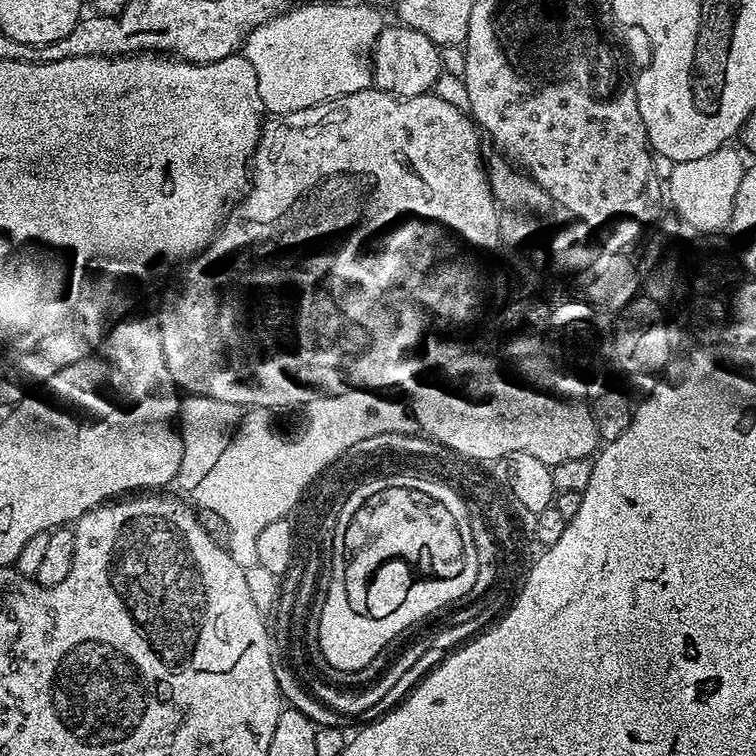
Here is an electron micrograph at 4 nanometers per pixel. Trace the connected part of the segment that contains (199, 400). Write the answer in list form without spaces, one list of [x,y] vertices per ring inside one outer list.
[[[189,393],[181,399],[177,427],[183,448],[182,461],[174,481],[175,487],[178,486],[188,494],[196,490],[203,476],[211,471],[211,468],[218,462],[219,455],[232,441],[247,413],[247,408],[241,403],[219,401],[216,398],[207,398],[206,395]]]

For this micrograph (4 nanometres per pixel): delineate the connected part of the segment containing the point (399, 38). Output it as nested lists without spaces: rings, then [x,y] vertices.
[[[386,26],[380,31],[376,45],[372,47],[372,79],[375,87],[381,88],[395,96],[422,96],[433,91],[432,88],[440,80],[440,52],[441,49],[426,34],[407,26]]]

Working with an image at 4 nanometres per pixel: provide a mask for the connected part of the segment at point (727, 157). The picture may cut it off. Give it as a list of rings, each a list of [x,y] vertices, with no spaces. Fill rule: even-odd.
[[[732,146],[719,148],[714,154],[708,154],[705,158],[696,158],[689,162],[682,162],[671,167],[670,180],[666,182],[666,192],[680,214],[681,218],[692,228],[704,232],[700,234],[714,234],[716,230],[724,229],[731,223],[734,195],[744,177],[745,161],[732,149]]]

